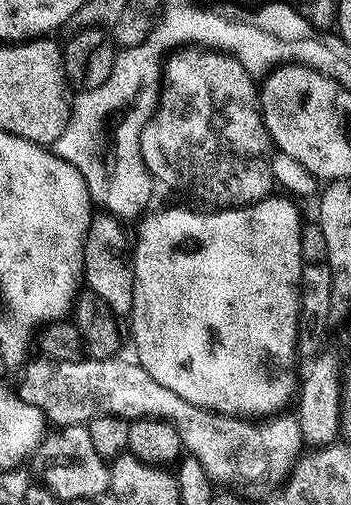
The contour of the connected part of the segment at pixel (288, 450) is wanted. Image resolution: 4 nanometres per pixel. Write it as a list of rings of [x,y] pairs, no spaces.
[[[85,356],[75,362],[53,362],[45,364],[49,365],[45,367],[31,367],[32,365],[30,365],[24,371],[24,373],[26,372],[25,383],[22,384],[20,393],[28,401],[39,404],[41,413],[57,428],[88,424],[92,418],[98,418],[104,414],[115,414],[118,418],[126,420],[162,418],[164,422],[170,422],[173,425],[175,432],[179,432],[179,440],[184,453],[188,457],[197,458],[199,464],[203,464],[205,475],[208,476],[210,483],[222,482],[225,485],[222,487],[225,488],[237,488],[233,486],[269,486],[268,488],[273,488],[283,482],[292,469],[303,444],[296,417],[273,416],[268,420],[242,420],[236,416],[204,410],[201,406],[183,400],[183,396],[171,392],[171,388],[163,388],[163,384],[159,384],[159,380],[151,380],[151,376],[147,376],[145,369],[136,361],[124,362],[123,359],[117,358],[118,356],[92,357]]]

